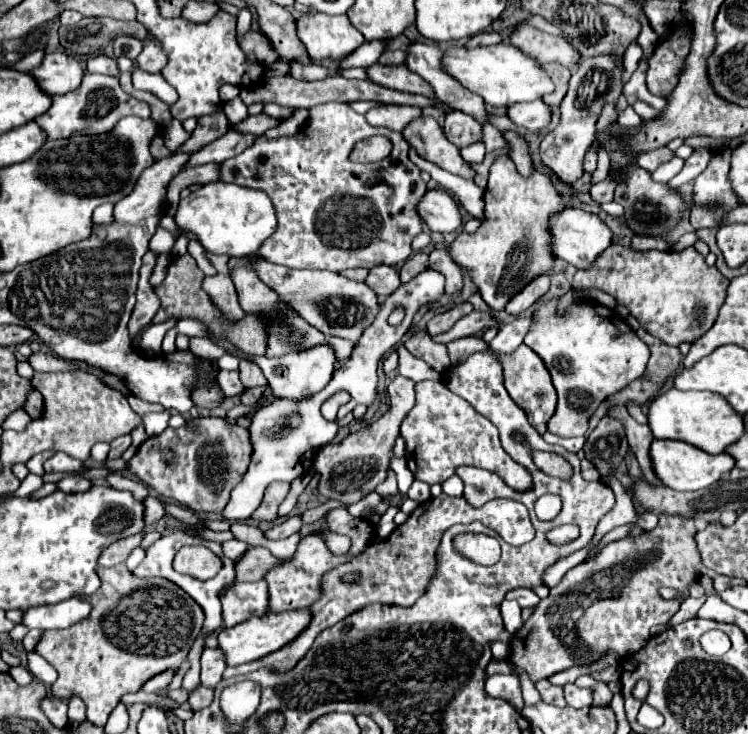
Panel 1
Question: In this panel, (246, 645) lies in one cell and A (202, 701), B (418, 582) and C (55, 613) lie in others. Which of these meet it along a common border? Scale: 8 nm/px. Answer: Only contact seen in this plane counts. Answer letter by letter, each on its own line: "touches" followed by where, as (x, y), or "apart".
A: apart
B: touches (278, 649)
C: apart

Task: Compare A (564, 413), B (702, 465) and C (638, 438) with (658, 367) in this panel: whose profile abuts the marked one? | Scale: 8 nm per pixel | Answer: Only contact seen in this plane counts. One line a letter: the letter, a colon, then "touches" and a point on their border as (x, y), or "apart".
A: touches (645, 366)
B: apart
C: touches (617, 406)

